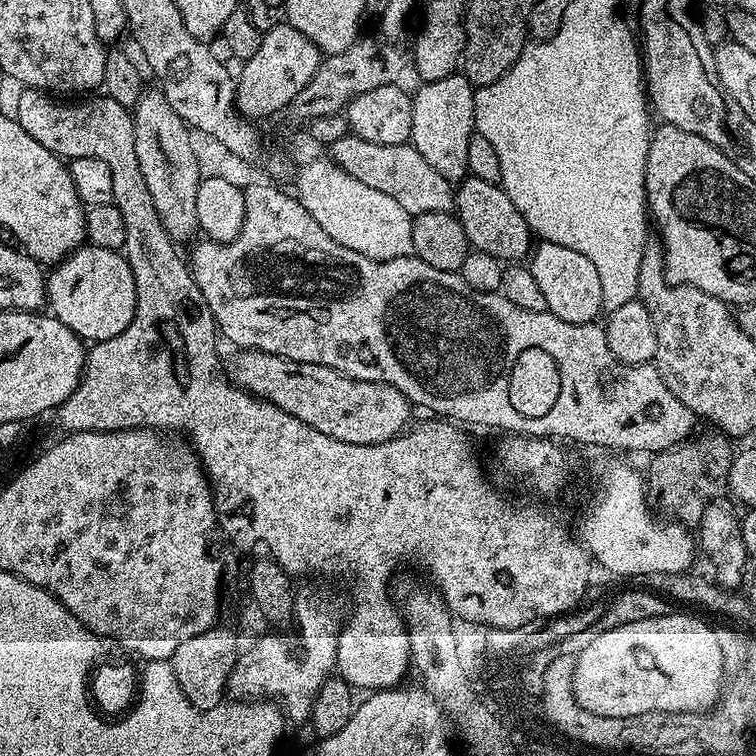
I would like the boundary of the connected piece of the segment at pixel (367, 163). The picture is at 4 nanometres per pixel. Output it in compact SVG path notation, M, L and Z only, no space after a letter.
M349 134L334 142L330 152L333 164L346 170L352 178L358 178L358 182L366 182L366 186L394 198L394 202L413 217L431 212L452 212L456 207L453 181L442 178L442 174L438 174L411 143L379 144Z

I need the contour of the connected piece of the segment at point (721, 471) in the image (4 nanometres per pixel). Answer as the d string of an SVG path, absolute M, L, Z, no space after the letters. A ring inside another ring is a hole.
M723 433L697 435L684 441L670 451L655 453L649 460L646 484L653 499L666 512L667 517L689 525L699 525L705 506L725 495L728 486L730 466L735 456L731 439ZM700 436L700 437L699 437ZM689 520L689 521L688 521ZM692 523L692 524L691 524Z

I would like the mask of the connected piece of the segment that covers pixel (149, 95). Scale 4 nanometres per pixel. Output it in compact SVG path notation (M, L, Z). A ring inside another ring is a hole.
M145 87L136 100L136 107L132 112L134 122L134 154L138 158L138 166L142 170L142 178L146 178L146 187L154 198L154 210L158 210L162 226L173 242L188 240L192 235L197 235L200 223L198 222L198 186L202 179L200 160L196 157L196 148L192 145L193 133L178 114L174 114L174 106L166 102L163 92L159 87Z

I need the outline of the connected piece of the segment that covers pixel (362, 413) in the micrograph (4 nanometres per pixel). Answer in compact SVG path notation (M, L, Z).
M242 348L233 351L233 356L226 360L226 375L233 384L244 388L253 396L269 400L286 414L294 414L306 426L314 430L322 430L330 438L338 438L338 442L347 444L381 444L401 435L413 423L414 405L406 399L402 390L382 382L366 382L355 380L330 366L318 366L310 362L294 362L290 358L282 358L278 354L266 354L258 350Z

